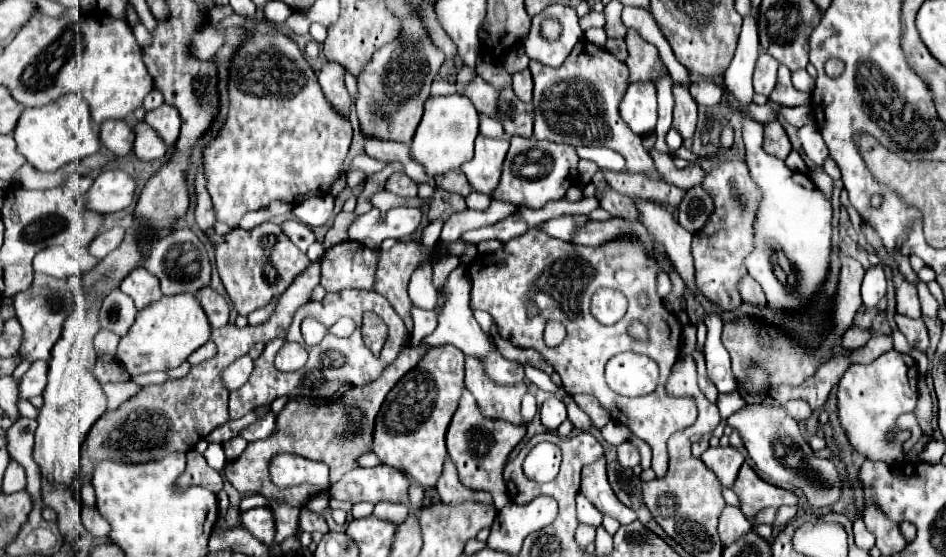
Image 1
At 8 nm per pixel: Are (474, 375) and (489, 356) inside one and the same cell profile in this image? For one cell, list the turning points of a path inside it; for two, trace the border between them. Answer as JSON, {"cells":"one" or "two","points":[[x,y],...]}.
{"cells":"two","points":[[466,356],[474,357],[477,361],[480,361],[485,373],[497,385],[512,387],[517,383],[524,382]]}

